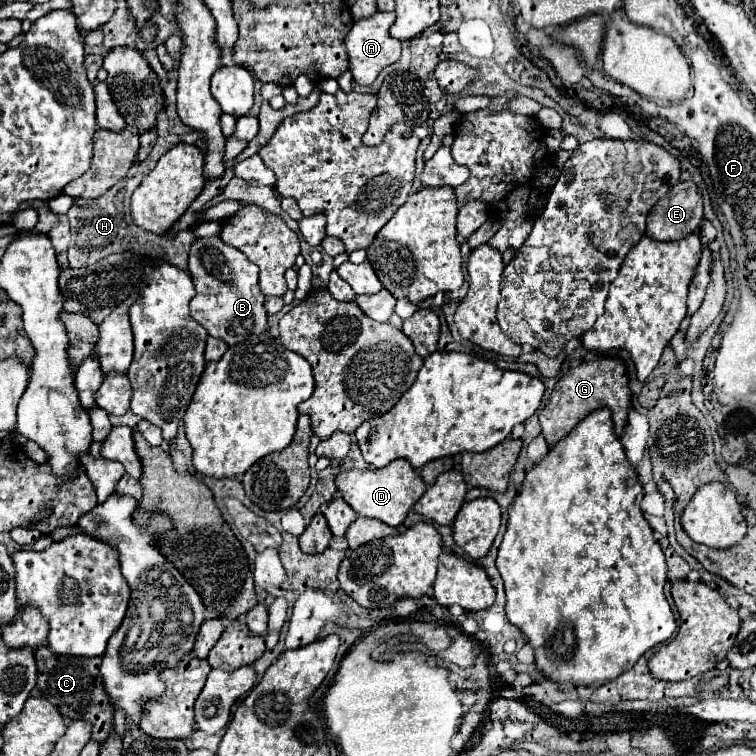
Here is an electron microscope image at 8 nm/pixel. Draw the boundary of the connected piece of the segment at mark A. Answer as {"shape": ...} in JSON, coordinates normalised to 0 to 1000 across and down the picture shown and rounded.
{"shape":[[[495,17],[484,25],[476,25],[466,33],[463,44],[458,46],[455,57],[458,57],[458,65],[460,65],[460,78],[463,78],[463,97],[468,99],[471,110],[474,112],[492,112],[495,104],[500,102],[500,97],[511,89],[511,86],[519,86],[521,81],[526,81],[529,75],[529,54],[516,49],[513,46],[513,38],[516,33],[521,30],[524,20],[521,17]]]}

